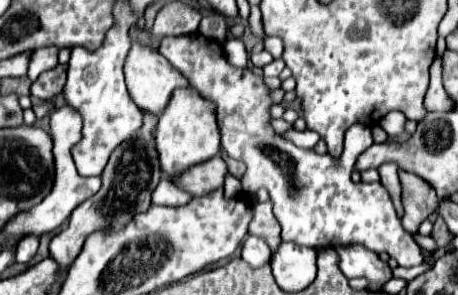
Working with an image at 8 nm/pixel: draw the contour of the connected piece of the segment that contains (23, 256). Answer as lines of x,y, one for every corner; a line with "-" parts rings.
26,235
24,239
20,239
18,243
18,251
16,251
16,261
18,263
28,263
38,249
38,237
36,235

